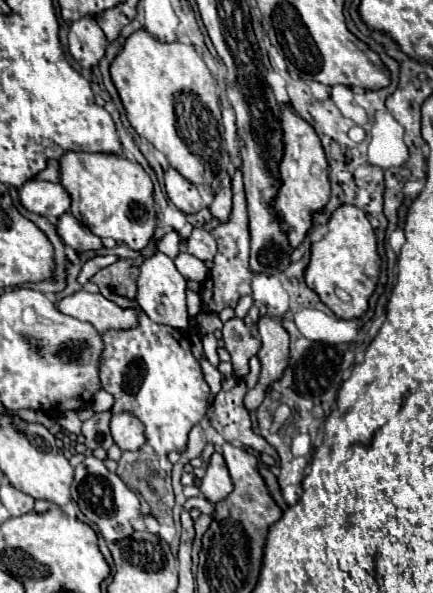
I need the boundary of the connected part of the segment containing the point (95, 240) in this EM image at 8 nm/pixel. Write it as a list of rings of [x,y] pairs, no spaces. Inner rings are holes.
[[[64,213],[58,219],[58,235],[62,237],[64,245],[72,247],[74,251],[100,251],[104,245],[100,237],[96,237],[92,231],[88,231],[72,213]]]

